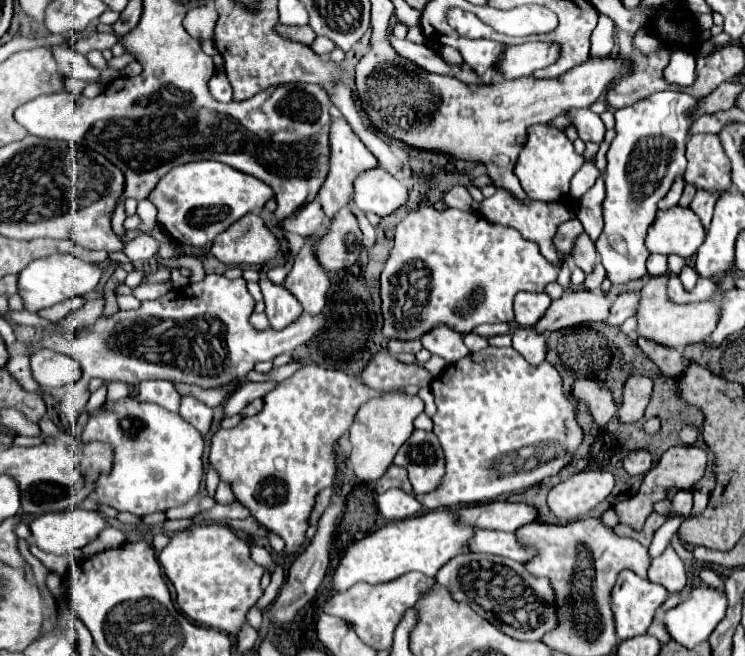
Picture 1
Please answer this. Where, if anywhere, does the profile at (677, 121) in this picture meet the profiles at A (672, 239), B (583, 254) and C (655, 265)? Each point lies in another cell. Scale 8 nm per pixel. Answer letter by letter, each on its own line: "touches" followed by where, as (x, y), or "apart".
A: touches (647, 232)
B: touches (596, 251)
C: touches (646, 265)

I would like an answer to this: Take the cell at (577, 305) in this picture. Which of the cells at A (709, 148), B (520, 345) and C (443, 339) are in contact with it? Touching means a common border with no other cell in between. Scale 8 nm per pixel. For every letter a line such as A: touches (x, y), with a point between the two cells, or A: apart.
A: apart
B: touches (537, 332)
C: apart

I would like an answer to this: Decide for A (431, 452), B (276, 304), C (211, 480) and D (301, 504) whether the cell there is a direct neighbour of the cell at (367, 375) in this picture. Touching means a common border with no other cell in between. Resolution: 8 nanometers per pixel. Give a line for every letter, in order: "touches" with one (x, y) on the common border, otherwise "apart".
A: apart
B: apart
C: apart
D: touches (368, 386)

